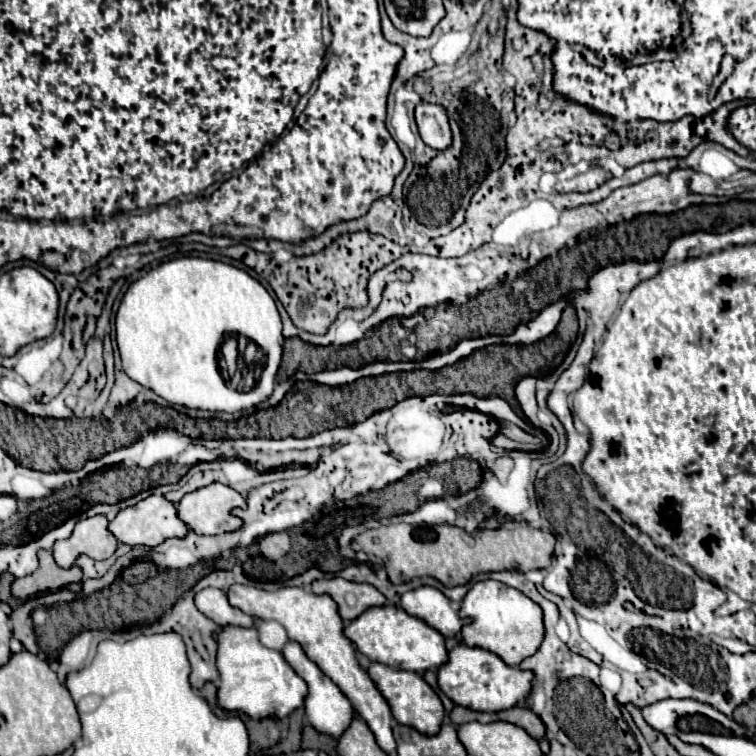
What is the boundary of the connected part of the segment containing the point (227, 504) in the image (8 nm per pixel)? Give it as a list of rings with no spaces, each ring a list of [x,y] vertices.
[[[210,483],[186,493],[176,505],[178,517],[198,535],[218,535],[240,529],[242,519],[230,513],[234,507],[246,509],[246,499],[222,483]]]

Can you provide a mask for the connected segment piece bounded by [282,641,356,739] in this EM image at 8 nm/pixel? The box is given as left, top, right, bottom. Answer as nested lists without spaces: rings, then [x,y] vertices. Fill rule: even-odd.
[[[288,641],[286,647],[282,649],[282,655],[284,655],[286,661],[290,663],[290,667],[294,667],[294,671],[296,671],[296,673],[306,681],[306,685],[308,685],[308,697],[306,697],[304,707],[306,707],[306,719],[310,721],[310,725],[312,725],[318,733],[332,735],[332,737],[336,737],[336,739],[338,739],[340,735],[344,735],[344,731],[348,729],[350,721],[356,717],[356,711],[354,711],[350,699],[338,689],[338,685],[336,685],[328,675],[324,675],[324,673],[320,671],[320,667],[318,667],[314,661],[310,661],[310,659],[306,657],[306,653],[302,651],[302,647],[300,647],[298,643]]]

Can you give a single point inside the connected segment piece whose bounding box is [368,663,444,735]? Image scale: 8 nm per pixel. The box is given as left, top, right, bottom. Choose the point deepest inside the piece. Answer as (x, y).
(414, 703)

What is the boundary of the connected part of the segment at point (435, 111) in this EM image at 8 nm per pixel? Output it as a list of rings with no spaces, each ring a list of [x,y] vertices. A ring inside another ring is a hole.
[[[420,103],[416,107],[414,115],[416,115],[420,137],[426,145],[430,145],[432,149],[438,149],[438,151],[444,151],[452,145],[450,119],[442,105]]]

